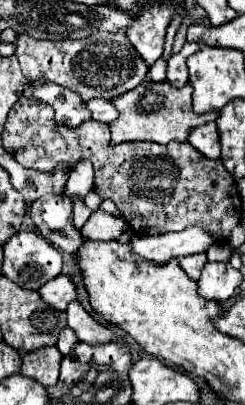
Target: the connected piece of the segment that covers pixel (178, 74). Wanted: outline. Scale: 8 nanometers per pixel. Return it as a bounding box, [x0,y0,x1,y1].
[166,43,200,87]

